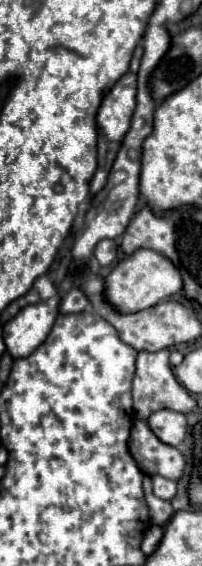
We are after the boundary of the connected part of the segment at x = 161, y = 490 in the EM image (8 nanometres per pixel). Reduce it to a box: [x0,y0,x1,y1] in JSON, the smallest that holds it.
[152,475,176,501]

